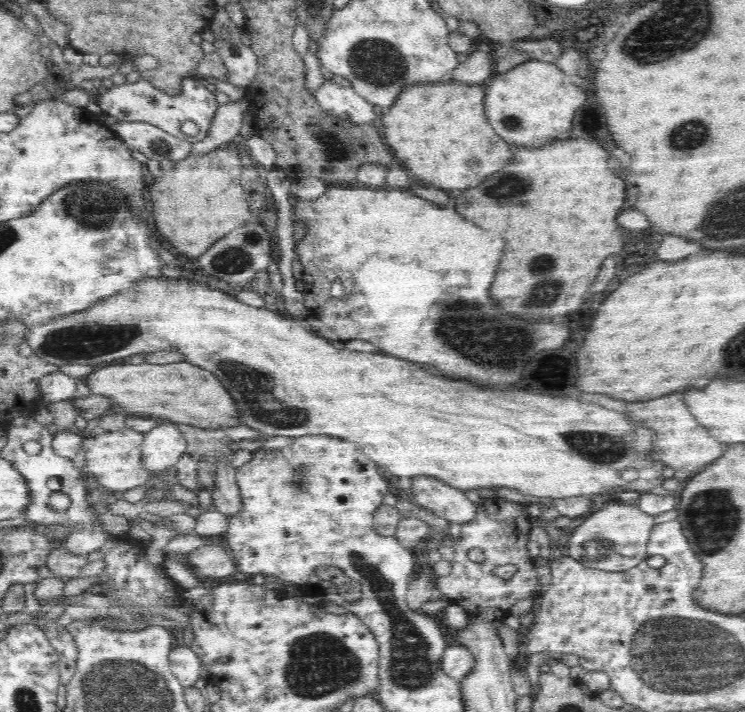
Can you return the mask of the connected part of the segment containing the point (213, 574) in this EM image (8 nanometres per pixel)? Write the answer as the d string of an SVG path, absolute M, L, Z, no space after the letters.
M202 545L185 557L185 562L193 572L201 573L208 578L226 578L237 572L235 560L218 545Z

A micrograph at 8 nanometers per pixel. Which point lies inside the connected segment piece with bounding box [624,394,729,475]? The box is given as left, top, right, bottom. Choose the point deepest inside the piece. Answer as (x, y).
(683, 443)

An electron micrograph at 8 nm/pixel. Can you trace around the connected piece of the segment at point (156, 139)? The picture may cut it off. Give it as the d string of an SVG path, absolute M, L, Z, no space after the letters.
M106 113L98 115L100 124L110 127L128 146L139 150L148 159L160 162L161 160L185 159L192 154L192 143L180 140L178 137L144 121L107 122Z

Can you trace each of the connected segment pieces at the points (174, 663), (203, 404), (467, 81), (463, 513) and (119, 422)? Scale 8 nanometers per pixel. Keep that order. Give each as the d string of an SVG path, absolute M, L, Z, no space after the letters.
M186 645L172 648L169 665L183 687L192 687L200 676L201 662L198 655Z
M186 361L174 362L164 365L149 364L104 364L95 368L86 378L86 385L92 394L100 394L112 399L126 412L126 415L140 415L158 417L177 424L190 425L198 428L232 428L240 425L236 401L220 384L217 376L212 372L206 372L204 368L198 368Z
M480 50L469 52L467 60L450 72L450 80L464 85L486 84L494 75L494 62L492 53Z
M427 476L413 477L410 490L414 494L414 502L450 523L466 524L476 516L476 504L466 498L462 490L456 490L441 480Z
M122 413L104 414L91 434L83 439L82 451L85 454L84 470L90 472L103 490L123 493L141 484L150 483L150 471L142 465L142 444L145 433L126 426Z

